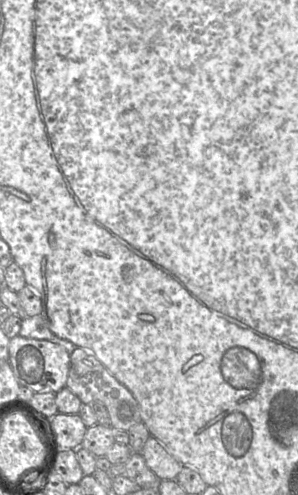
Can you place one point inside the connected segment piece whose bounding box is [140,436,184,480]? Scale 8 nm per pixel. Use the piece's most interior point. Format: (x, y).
(160, 462)

